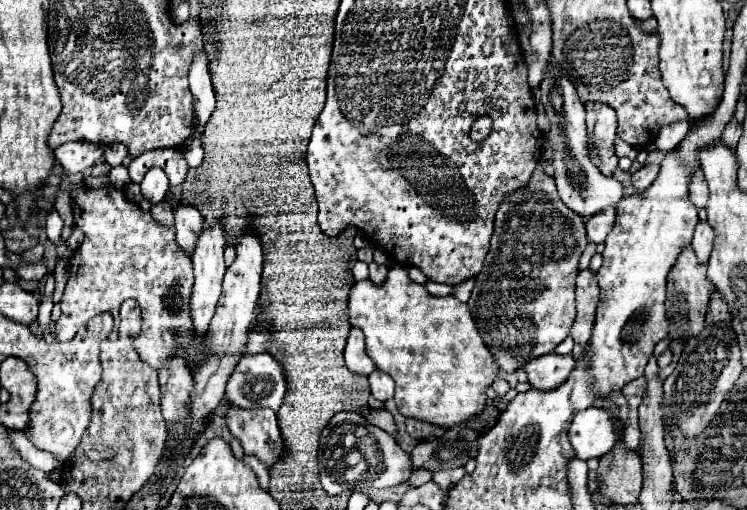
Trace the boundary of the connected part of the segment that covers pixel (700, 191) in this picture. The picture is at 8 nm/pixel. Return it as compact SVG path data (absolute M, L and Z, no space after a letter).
M700 172L698 176L694 176L694 180L692 180L692 184L690 184L690 200L694 202L694 206L704 208L704 206L708 204L708 196L710 196L708 184L706 184L706 180L704 180L704 174Z

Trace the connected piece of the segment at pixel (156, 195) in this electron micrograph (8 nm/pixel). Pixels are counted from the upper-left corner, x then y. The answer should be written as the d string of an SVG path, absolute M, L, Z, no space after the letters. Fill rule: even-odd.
M150 168L140 184L142 194L146 200L150 200L150 204L156 204L160 200L166 198L168 192L168 176L162 168Z

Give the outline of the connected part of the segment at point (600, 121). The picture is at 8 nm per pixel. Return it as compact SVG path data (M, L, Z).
M586 102L586 126L590 134L590 154L594 164L604 176L612 176L618 166L618 156L614 152L616 140L616 114L610 106L600 102Z

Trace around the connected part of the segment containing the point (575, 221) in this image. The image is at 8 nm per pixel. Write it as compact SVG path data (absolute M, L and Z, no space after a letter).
M536 170L524 188L510 192L498 206L494 220L494 234L490 250L486 254L482 272L474 282L468 308L476 322L476 328L490 348L494 362L506 374L516 372L526 362L552 354L554 348L570 334L576 318L574 310L574 286L578 276L578 262L586 248L584 220L578 218L560 198L554 186L554 178Z

